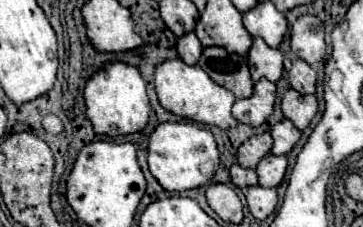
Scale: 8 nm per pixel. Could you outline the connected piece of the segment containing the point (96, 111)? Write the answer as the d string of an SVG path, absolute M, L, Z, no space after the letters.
M110 61L102 69L98 69L84 87L84 99L86 99L86 115L94 125L94 131L98 135L128 135L142 131L148 125L150 115L150 103L146 93L146 83L138 71L138 67L122 63L122 61Z

